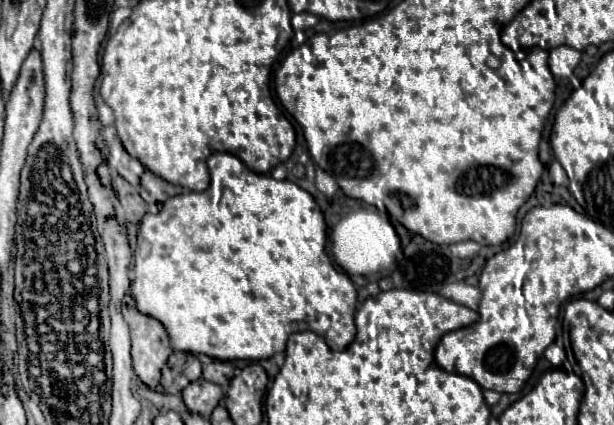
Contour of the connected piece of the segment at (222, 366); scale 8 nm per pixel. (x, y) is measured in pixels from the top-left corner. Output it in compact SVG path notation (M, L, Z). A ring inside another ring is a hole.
M213 360L211 364L203 366L203 378L209 382L219 384L223 390L229 388L229 382L233 378L233 364L231 362L221 362L221 360Z

